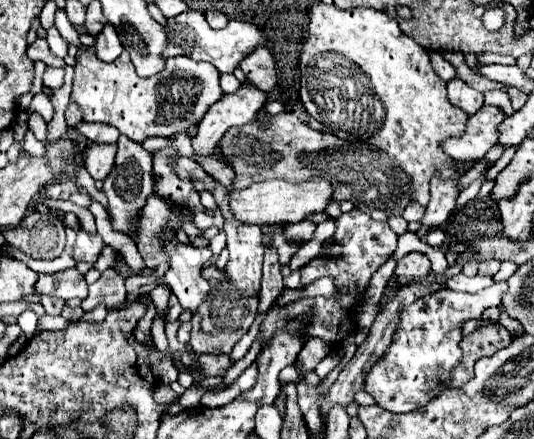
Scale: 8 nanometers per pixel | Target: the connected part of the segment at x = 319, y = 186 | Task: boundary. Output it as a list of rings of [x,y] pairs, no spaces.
[[[313,178],[303,184],[291,184],[285,180],[271,180],[271,182],[259,182],[241,190],[229,192],[229,210],[237,222],[243,224],[293,224],[301,222],[307,214],[323,212],[331,200],[333,188],[323,178]]]

